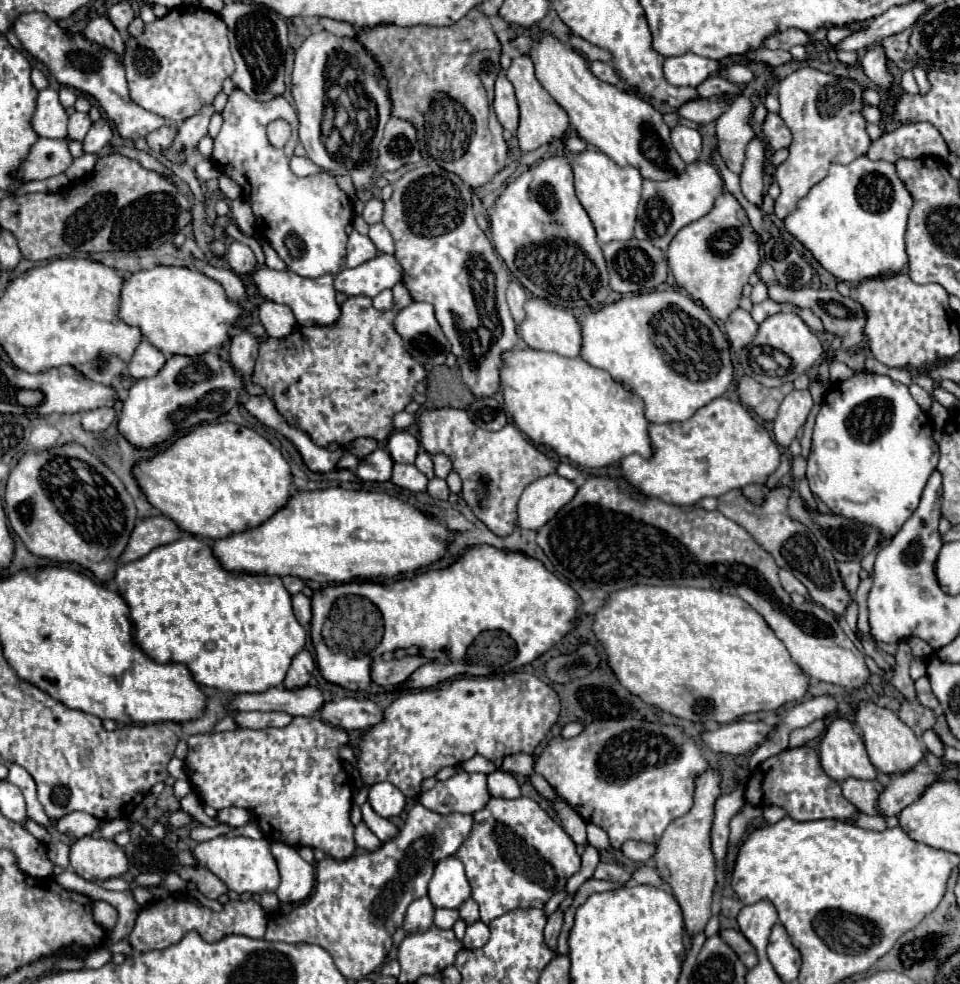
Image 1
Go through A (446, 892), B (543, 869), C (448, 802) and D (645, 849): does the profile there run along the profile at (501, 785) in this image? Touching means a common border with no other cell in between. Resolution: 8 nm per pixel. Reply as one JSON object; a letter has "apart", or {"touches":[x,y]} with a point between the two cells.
{"A":"apart","B":{"touches":[506,798]},"C":{"touches":[487,786]},"D":"apart"}

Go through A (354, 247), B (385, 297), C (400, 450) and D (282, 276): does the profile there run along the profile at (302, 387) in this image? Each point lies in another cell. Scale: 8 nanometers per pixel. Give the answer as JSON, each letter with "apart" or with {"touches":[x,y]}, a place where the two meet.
{"A":"apart","B":{"touches":[383,309]},"C":{"touches":[388,436]},"D":{"touches":[324,324]}}

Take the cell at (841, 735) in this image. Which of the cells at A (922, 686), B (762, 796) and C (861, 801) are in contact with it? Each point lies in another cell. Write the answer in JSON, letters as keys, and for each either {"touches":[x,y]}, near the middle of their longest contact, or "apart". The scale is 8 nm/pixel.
{"A":"apart","B":{"touches":[823,769]},"C":{"touches":[859,778]}}

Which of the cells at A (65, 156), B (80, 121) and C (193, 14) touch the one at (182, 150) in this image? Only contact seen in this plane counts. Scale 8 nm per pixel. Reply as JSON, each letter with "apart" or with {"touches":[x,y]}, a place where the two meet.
{"A":"apart","B":"apart","C":{"touches":[194,114]}}

